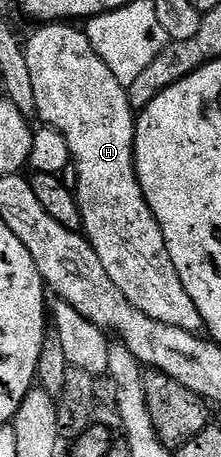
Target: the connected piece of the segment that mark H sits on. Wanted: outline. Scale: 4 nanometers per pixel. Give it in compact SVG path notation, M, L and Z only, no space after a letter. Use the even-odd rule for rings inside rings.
M46 22L35 28L38 29L31 34L30 41L28 39L25 41L24 47L28 71L32 74L32 87L36 93L37 119L39 121L42 120L41 123L45 127L55 128L68 142L73 171L78 171L76 195L78 198L78 209L82 215L81 231L86 239L90 241L92 250L96 250L96 258L100 258L101 264L104 265L104 270L108 270L108 278L116 284L117 289L120 290L120 294L124 294L124 298L128 298L128 302L132 302L132 306L136 306L136 310L148 314L148 318L154 318L156 322L164 322L168 326L176 326L180 330L186 330L195 334L201 333L204 325L200 318L200 310L196 310L192 298L188 298L188 290L184 290L184 282L180 282L180 274L176 274L176 266L172 266L172 258L168 254L168 246L164 242L164 234L160 230L160 226L156 222L156 218L144 198L144 190L138 181L138 172L134 169L136 112L130 106L130 97L127 89L120 82L116 82L116 74L112 74L112 70L108 70L108 66L104 66L100 54L96 54L96 50L92 50L92 42L88 42L86 33L81 27L71 26L66 22Z

